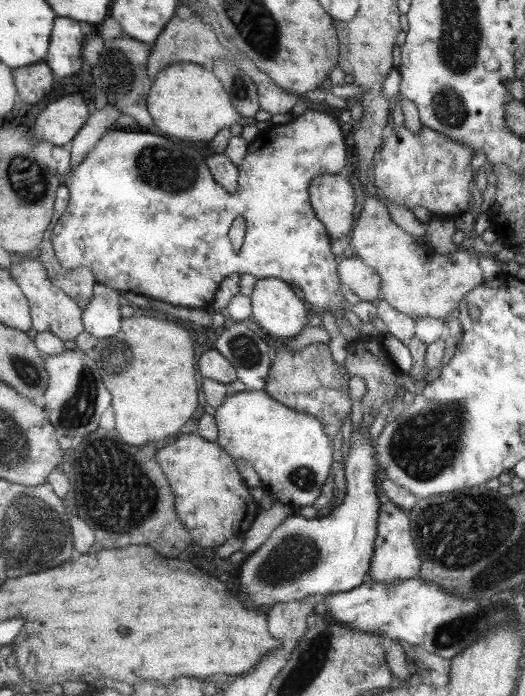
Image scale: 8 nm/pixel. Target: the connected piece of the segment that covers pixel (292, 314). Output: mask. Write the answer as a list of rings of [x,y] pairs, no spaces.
[[[277,278],[257,279],[250,299],[252,317],[271,337],[293,340],[305,322],[303,302]]]

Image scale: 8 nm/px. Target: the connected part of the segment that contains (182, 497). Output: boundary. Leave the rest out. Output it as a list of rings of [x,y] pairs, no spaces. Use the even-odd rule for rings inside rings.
[[[196,432],[181,434],[157,452],[157,462],[161,462],[161,470],[165,470],[165,478],[169,478],[173,494],[177,494],[177,519],[195,544],[214,548],[249,530],[258,513],[258,504],[253,502],[231,455],[219,443],[209,442]]]

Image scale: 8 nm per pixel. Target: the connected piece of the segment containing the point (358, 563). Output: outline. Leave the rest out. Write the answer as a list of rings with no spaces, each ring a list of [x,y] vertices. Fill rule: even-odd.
[[[357,429],[351,432],[350,441],[349,453],[343,465],[346,480],[343,503],[331,508],[329,514],[322,518],[308,519],[297,513],[291,514],[274,528],[258,550],[251,552],[241,561],[238,568],[237,592],[245,594],[251,600],[251,604],[271,607],[278,602],[291,602],[308,596],[320,599],[334,593],[346,593],[365,581],[375,552],[374,542],[380,508],[375,494],[375,471],[379,471],[379,466],[376,466],[375,447],[371,447],[368,432],[361,433]]]

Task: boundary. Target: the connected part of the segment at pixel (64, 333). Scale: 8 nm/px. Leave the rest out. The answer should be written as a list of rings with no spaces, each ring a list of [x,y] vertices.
[[[21,260],[11,263],[7,269],[12,279],[19,284],[24,298],[28,300],[29,311],[32,316],[32,329],[37,333],[53,334],[61,341],[74,341],[79,332],[83,332],[83,322],[79,320],[81,310],[77,304],[61,288],[57,288],[48,278],[43,262],[39,260]]]

